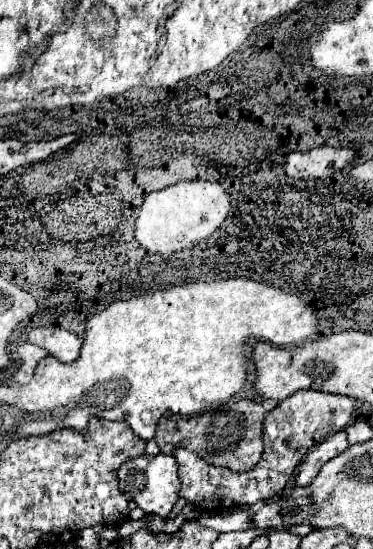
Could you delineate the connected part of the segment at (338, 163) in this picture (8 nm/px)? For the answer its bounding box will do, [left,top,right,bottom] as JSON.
[284,148,354,178]

